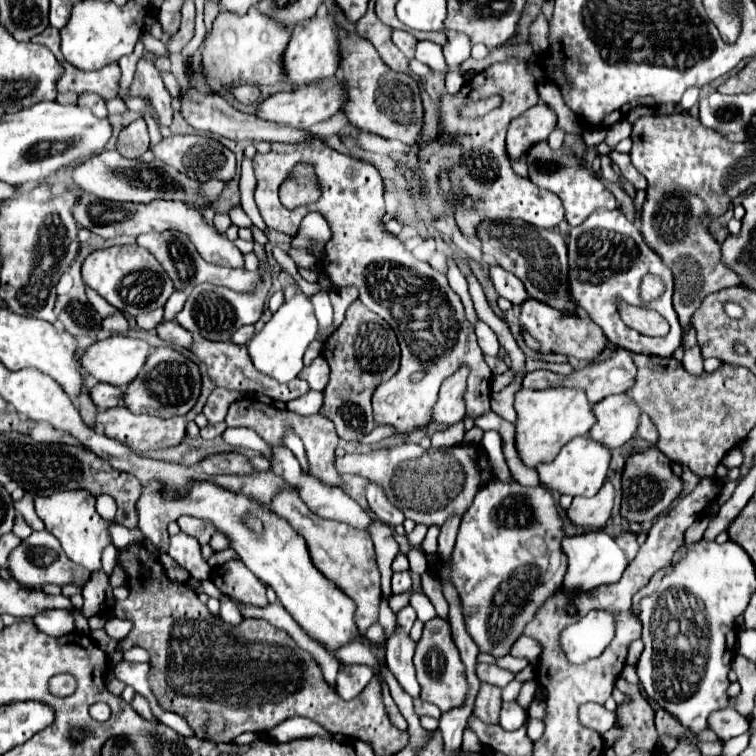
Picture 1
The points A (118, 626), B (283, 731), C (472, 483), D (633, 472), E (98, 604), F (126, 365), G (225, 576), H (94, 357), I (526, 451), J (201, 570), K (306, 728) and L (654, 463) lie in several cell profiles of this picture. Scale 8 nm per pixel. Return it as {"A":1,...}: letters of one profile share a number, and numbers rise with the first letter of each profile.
{"A":1,"B":2,"C":3,"D":4,"E":5,"F":6,"G":7,"H":6,"I":8,"J":9,"K":2,"L":4}

